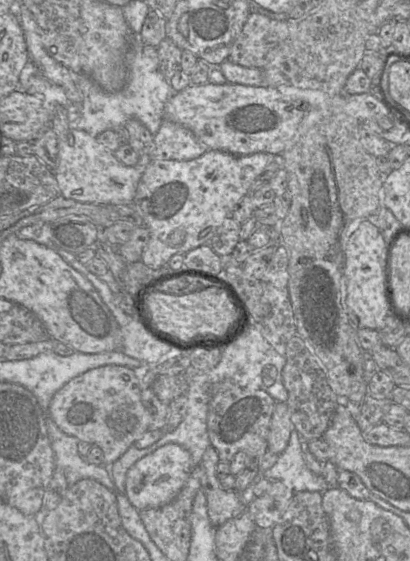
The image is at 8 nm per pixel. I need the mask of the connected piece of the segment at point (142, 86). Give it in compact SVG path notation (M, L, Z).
M132 32L131 47L127 55L129 78L125 87L115 93L102 90L89 76L71 70L72 78L77 85L81 97L81 116L70 123L70 128L84 130L90 135L97 137L101 132L115 127L123 126L130 118L141 121L148 130L155 135L165 119L165 107L167 101L174 95L173 88L159 69L154 69L147 62L143 53L145 43L139 34Z

